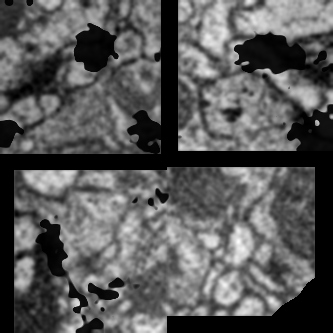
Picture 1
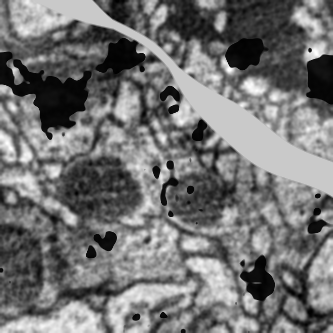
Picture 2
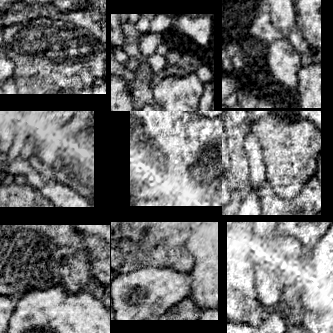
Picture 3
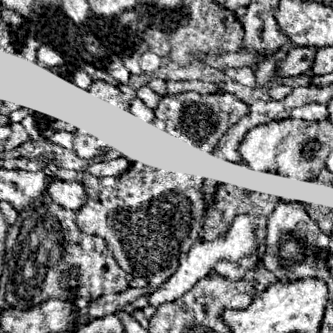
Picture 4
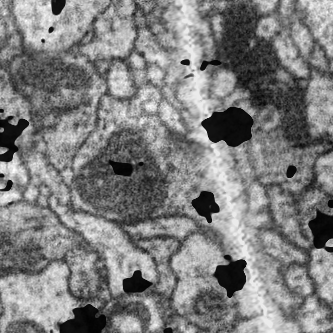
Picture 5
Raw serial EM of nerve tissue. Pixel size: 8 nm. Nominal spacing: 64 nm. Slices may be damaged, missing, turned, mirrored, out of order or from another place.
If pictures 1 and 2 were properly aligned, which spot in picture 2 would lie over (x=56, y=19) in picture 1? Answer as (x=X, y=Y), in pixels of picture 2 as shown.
(x=210, y=62)

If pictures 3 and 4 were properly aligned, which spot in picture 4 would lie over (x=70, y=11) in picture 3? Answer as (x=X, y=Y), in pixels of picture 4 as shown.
(x=14, y=215)

